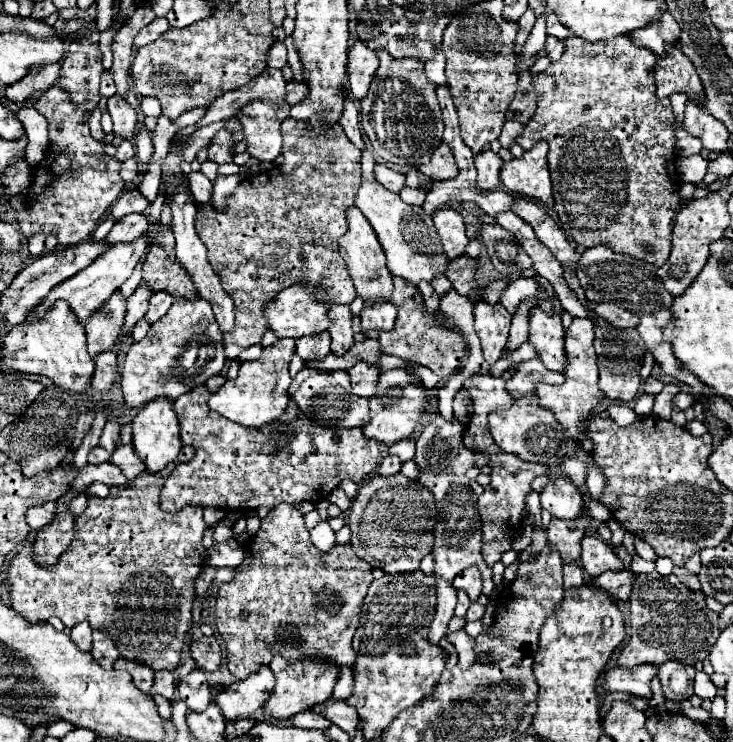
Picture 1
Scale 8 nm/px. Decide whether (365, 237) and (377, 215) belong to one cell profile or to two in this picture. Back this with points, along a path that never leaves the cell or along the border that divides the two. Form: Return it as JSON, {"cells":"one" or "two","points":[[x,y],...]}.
{"cells":"two","points":[[354,205],[359,208],[362,215],[365,215],[366,221],[369,221],[371,226],[373,226],[373,230],[377,233],[386,256]]}

